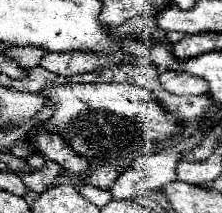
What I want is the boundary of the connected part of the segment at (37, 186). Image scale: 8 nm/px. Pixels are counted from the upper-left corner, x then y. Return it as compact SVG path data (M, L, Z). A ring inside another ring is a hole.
M47 161L38 172L21 175L24 185L38 194L45 192L53 184L56 176L62 172L62 168L55 162Z

